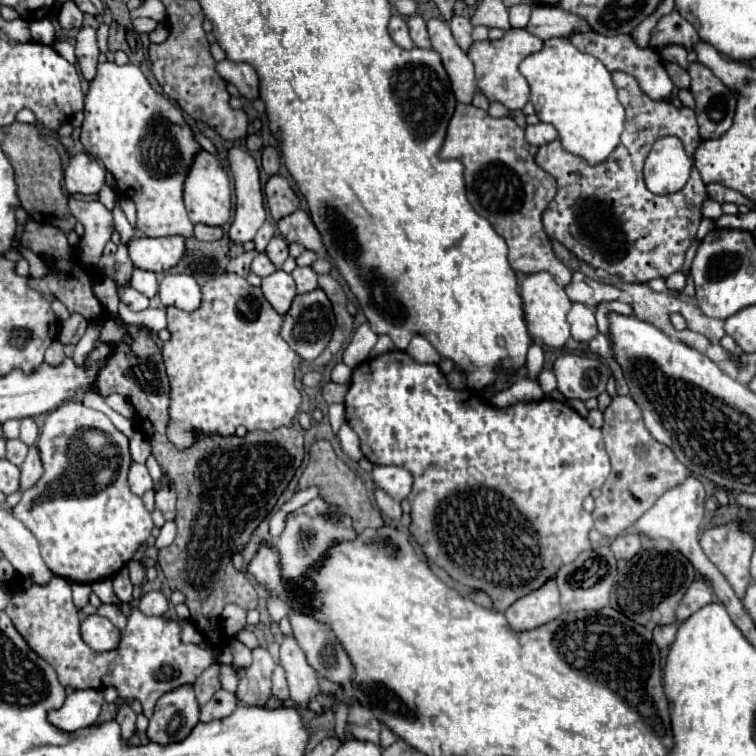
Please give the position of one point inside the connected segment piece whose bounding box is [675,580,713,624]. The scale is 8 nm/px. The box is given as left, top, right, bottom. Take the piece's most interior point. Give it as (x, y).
(699, 595)

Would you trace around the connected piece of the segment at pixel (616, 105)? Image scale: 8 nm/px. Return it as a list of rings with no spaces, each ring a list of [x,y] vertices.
[[[551,38],[543,50],[527,56],[519,72],[531,86],[531,104],[541,122],[553,124],[561,146],[591,166],[601,164],[617,148],[625,126],[625,110],[617,98],[609,70],[591,54],[577,50],[569,38]]]

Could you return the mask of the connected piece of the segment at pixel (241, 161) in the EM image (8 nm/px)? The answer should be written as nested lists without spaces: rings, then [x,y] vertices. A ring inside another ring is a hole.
[[[239,146],[229,148],[229,166],[235,182],[237,204],[235,204],[235,218],[229,226],[227,236],[231,242],[245,244],[253,240],[255,232],[265,222],[259,170],[255,160]]]

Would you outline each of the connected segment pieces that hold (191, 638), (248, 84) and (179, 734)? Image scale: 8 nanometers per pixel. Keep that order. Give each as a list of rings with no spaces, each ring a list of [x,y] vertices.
[[[181,622],[181,630],[183,630],[183,642],[191,642],[191,644],[199,644],[203,640],[203,636],[197,632],[197,628],[191,622]]]
[[[221,60],[217,62],[217,72],[225,82],[237,86],[241,96],[245,96],[247,100],[255,100],[259,96],[259,78],[249,64]]]
[[[179,686],[179,690],[171,690],[171,692],[163,694],[159,698],[159,702],[155,704],[155,714],[149,720],[147,736],[151,742],[159,742],[159,744],[179,742],[179,740],[189,736],[189,732],[195,728],[197,722],[199,722],[199,704],[195,700],[193,688],[191,686]]]

